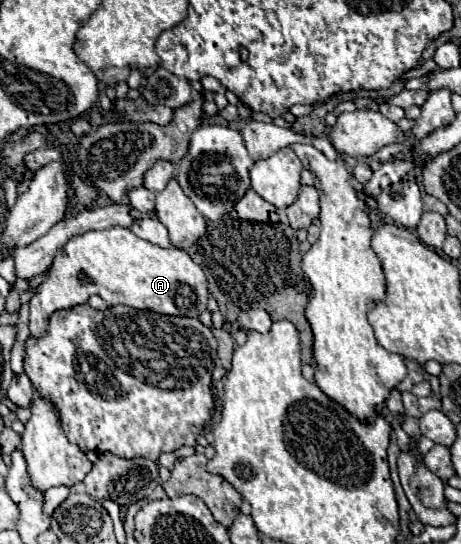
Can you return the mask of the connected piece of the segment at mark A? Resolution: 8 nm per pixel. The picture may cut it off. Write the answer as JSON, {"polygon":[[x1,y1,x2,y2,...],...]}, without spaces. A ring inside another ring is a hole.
{"polygon":[[126,227,88,231,72,237,66,249,58,251,48,279,38,285,30,301,30,333,44,337,52,313,86,303,90,295,100,295,108,305,128,305,162,315,198,317,208,305,208,283,202,267,182,249,162,249,136,237]]}

